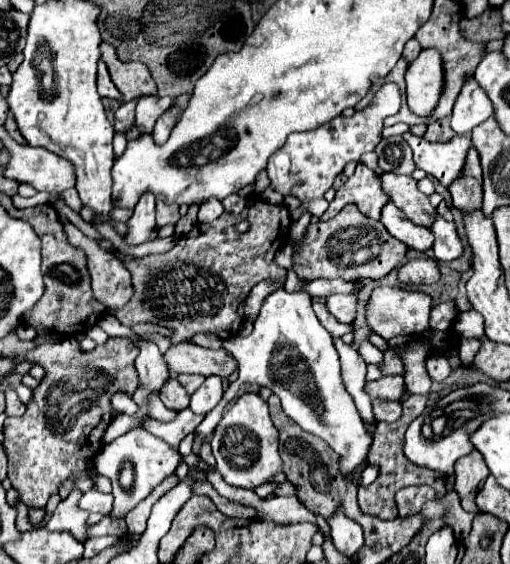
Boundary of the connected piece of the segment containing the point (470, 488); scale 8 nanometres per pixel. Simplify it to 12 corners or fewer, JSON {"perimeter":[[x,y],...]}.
{"perimeter":[[473,450],[455,462],[455,492],[467,512],[479,514],[475,504],[479,482],[487,466]]}

